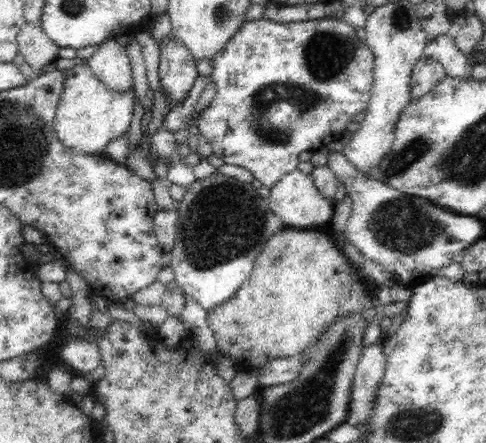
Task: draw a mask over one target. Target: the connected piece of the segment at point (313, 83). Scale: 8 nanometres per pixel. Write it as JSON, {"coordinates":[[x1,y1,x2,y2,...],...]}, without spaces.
{"coordinates":[[264,17,244,21,244,24,236,31,224,48,212,58,213,71,211,72,211,82,217,87,217,91,209,103,208,107,201,112,196,128,200,134,208,139,212,145,213,153,222,158,226,164,233,164,245,168,253,174,253,178,259,180,262,186,272,188,282,176,298,168,298,154,304,150,318,151,332,141,338,141,346,131,346,125,353,122,356,114,363,112,368,106,371,88,373,83,374,55,360,41,356,35,356,29,342,19,319,18,314,20,289,22,288,24,274,22,264,19]]}

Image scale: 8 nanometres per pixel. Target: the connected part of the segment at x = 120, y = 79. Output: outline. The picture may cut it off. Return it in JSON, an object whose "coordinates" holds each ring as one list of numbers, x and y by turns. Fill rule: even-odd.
{"coordinates":[[108,36,98,44,95,53,87,58,95,77,112,92,135,92,131,60,116,36]]}

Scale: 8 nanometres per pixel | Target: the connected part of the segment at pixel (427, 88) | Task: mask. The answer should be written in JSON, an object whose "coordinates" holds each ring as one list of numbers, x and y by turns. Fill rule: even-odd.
{"coordinates":[[423,56,414,64,412,70,410,78,412,100,428,94,446,76,444,65,430,57]]}

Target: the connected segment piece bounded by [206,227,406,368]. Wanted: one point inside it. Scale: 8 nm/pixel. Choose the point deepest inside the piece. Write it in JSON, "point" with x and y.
{"point":[301,282]}

